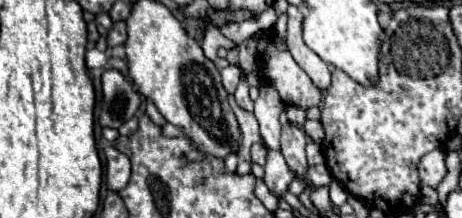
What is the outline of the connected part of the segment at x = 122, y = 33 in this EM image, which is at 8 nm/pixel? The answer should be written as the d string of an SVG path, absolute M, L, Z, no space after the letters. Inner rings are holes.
M116 22L106 36L106 42L108 42L110 48L118 46L118 44L124 44L126 42L126 22Z

